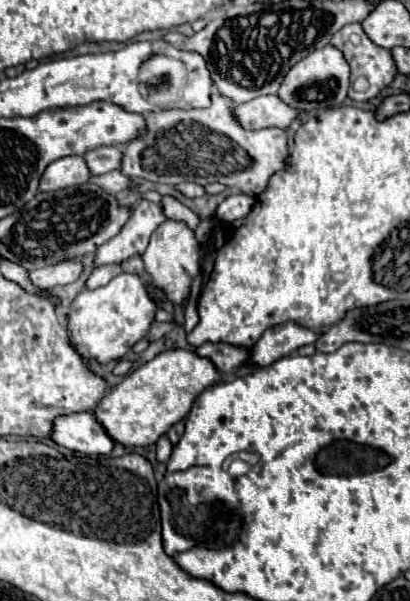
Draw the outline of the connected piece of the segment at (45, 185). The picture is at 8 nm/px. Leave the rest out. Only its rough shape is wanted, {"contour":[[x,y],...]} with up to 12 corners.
{"contour":[[71,155],[47,165],[39,191],[81,185],[91,177],[85,159]]}

